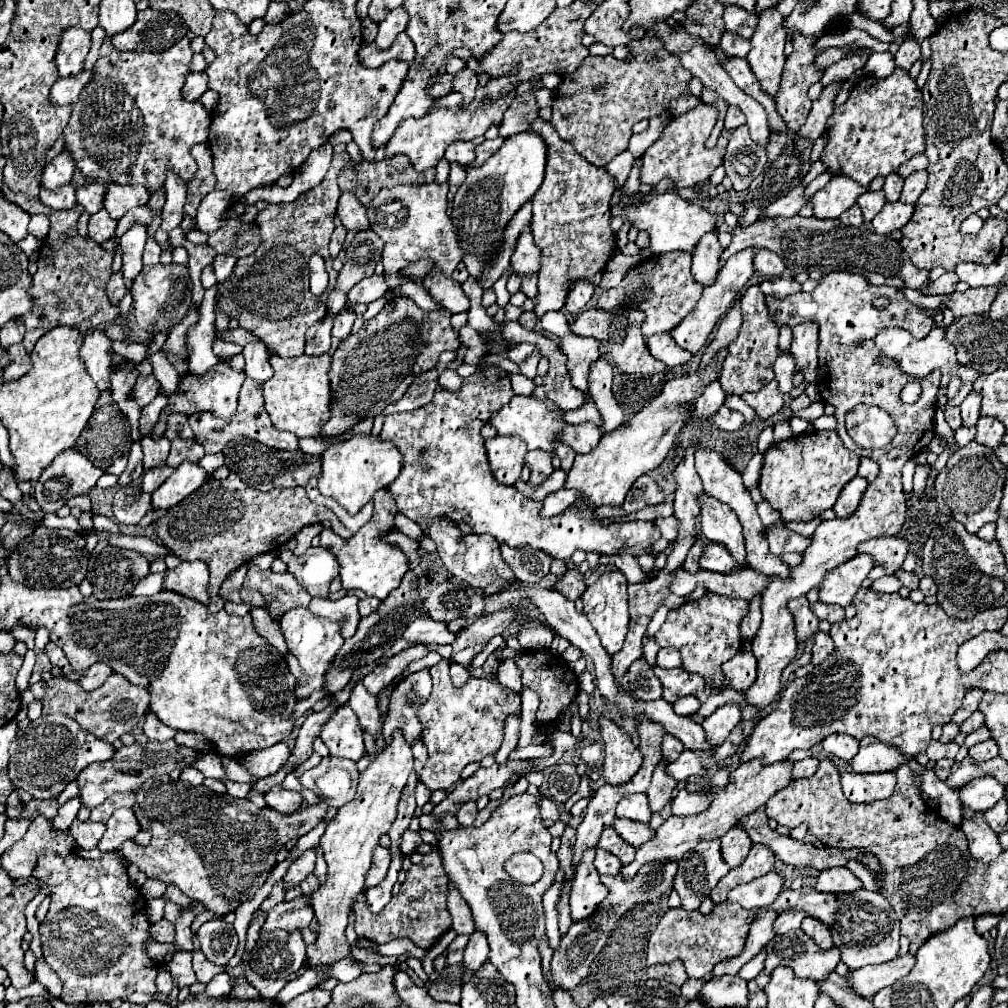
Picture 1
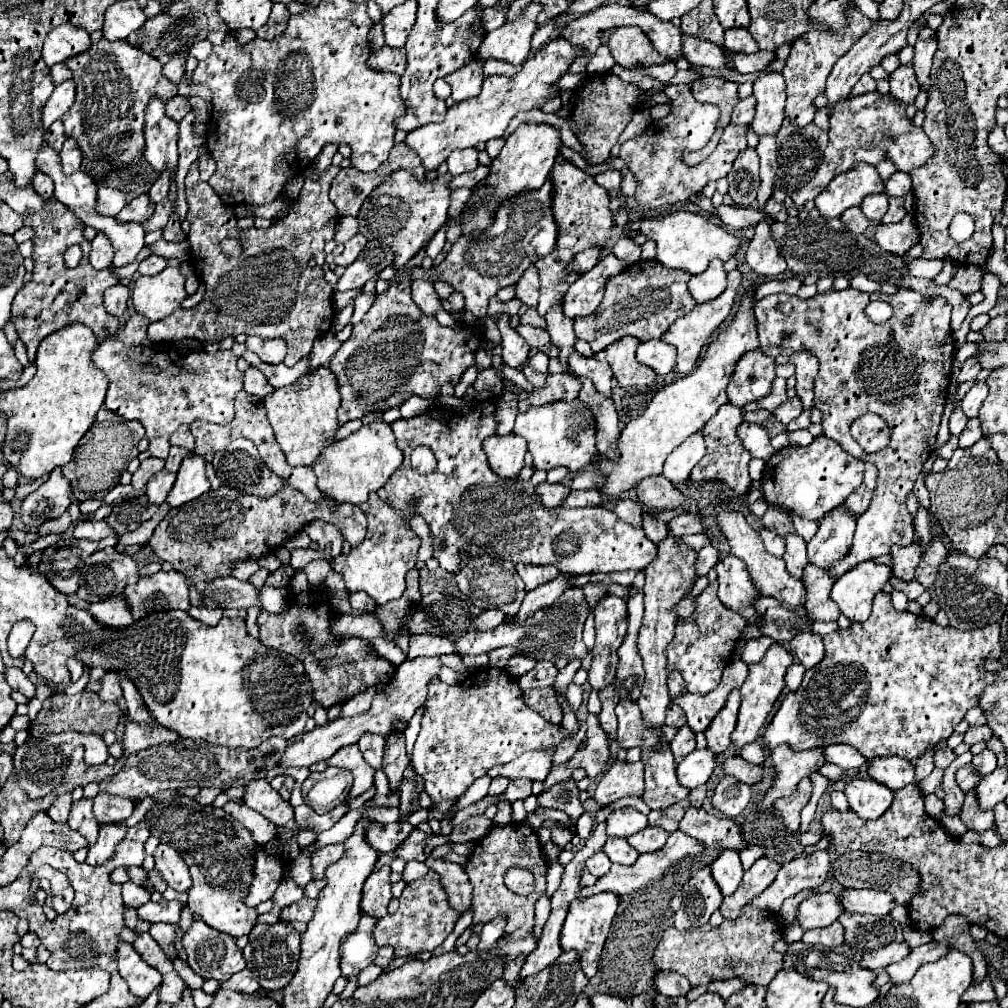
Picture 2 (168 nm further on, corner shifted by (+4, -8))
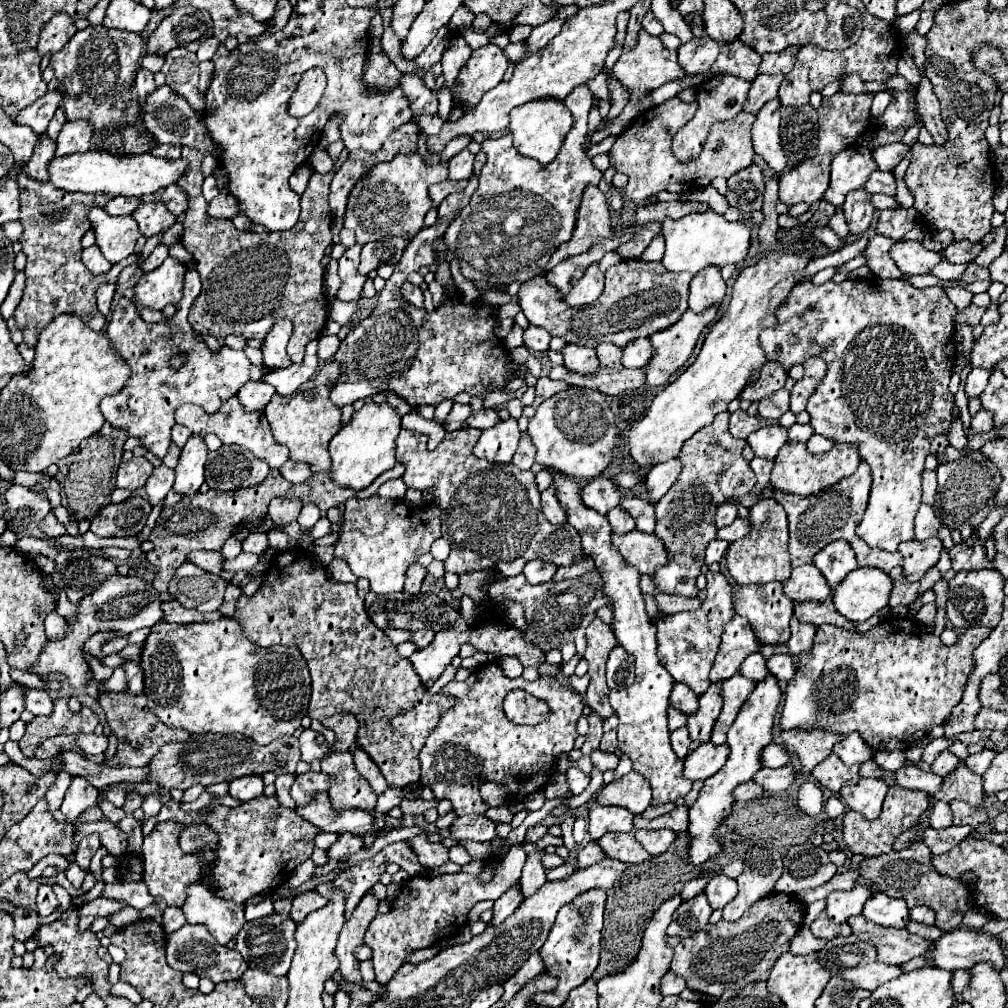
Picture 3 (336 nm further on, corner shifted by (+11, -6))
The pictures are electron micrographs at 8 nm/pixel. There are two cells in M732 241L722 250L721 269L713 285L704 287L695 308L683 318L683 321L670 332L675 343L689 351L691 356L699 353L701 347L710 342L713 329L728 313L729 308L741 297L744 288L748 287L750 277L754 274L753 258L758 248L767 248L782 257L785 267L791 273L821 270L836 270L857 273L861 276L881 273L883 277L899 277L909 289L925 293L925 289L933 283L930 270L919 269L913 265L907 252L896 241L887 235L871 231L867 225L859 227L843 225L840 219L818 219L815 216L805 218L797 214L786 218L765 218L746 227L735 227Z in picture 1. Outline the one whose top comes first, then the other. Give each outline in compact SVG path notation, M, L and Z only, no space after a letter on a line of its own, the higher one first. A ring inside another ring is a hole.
M797 214L786 218L765 218L746 227L735 227L732 241L722 250L720 266L729 260L731 255L751 247L767 248L782 257L785 267L791 273L821 270L824 272L836 270L847 273L857 273L861 276L881 273L883 277L899 277L909 289L925 293L925 289L933 283L930 280L930 270L919 269L913 265L907 252L896 241L887 235L871 231L867 225L859 227L843 225L840 219L818 219L815 216L805 218Z
M751 247L731 255L729 260L721 266L715 283L703 288L702 295L695 308L670 332L675 343L685 351L689 351L691 356L699 353L701 347L710 342L709 338L714 331L713 329L720 324L720 320L728 313L729 308L741 297L744 288L748 287L747 282L754 274L753 258L756 251L758 251L758 247Z

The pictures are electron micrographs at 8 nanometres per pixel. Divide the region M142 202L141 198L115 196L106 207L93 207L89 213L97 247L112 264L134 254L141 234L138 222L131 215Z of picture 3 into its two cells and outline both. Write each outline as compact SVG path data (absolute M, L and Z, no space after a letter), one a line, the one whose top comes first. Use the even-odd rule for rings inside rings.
M115 196L103 209L108 215L127 216L135 214L142 202L141 198Z
M93 207L89 218L96 234L97 247L112 264L134 254L136 241L141 236L138 222L131 215L108 215L101 207Z

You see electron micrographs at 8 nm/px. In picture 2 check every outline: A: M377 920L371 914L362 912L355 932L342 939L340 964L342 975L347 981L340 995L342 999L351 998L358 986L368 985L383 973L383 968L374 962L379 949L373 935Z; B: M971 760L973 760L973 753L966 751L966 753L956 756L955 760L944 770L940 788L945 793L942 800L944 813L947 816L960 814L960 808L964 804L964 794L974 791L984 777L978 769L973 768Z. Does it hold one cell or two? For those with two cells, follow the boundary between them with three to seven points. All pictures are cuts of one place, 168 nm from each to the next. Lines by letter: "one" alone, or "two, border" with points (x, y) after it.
A: two, border (374, 962), (367, 964), (355, 976), (355, 982), (358, 985)
B: two, border (970, 763), (963, 764), (955, 773), (955, 782), (964, 793)

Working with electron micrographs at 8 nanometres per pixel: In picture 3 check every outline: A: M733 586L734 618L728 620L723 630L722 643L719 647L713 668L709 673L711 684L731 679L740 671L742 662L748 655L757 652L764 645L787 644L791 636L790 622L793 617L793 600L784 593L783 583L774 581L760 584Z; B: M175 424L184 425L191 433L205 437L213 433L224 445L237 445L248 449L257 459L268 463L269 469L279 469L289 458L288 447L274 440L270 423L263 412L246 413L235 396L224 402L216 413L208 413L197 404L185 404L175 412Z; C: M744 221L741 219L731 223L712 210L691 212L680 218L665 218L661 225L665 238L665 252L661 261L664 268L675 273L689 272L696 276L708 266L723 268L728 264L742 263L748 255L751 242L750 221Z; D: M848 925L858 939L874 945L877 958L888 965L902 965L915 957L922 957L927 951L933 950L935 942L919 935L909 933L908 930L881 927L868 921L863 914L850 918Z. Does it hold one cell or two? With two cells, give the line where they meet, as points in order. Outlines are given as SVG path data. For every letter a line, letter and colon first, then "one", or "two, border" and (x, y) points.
A: two, border (737, 615), (740, 614), (749, 622), (755, 637), (761, 643)
B: one
C: one
D: one

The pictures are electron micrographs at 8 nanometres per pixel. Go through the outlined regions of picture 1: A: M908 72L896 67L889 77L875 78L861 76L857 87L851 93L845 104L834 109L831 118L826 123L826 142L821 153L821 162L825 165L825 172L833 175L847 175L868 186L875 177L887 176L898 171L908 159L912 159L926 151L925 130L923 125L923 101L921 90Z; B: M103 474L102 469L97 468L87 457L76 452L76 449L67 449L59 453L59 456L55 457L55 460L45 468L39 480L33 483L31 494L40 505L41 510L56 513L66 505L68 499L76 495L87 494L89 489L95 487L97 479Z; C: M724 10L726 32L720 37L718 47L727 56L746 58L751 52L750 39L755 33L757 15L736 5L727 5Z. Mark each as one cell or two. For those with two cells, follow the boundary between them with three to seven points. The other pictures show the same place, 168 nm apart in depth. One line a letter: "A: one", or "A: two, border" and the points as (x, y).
A: one
B: one
C: two, border (726, 32), (733, 32), (749, 40)

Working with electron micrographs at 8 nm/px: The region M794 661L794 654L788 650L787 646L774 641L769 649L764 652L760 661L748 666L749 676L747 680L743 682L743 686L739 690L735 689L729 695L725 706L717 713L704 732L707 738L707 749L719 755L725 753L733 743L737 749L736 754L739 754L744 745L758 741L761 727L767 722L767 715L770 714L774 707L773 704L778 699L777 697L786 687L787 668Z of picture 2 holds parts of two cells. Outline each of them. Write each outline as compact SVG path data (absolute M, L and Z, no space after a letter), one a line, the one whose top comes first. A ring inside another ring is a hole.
M778 641L774 643L764 652L760 661L748 666L749 676L743 682L743 686L739 688L741 695L741 704L738 711L737 724L735 730L731 734L732 743L736 746L736 754L741 752L744 745L758 741L760 730L767 722L767 715L770 714L777 701L777 697L781 695L781 691L785 689L785 675L787 668L795 661L794 654L788 650L787 646L783 646Z
M735 689L727 698L725 706L717 713L704 732L707 738L707 749L710 749L712 753L717 755L725 753L732 744L731 734L737 724L740 704L740 691Z

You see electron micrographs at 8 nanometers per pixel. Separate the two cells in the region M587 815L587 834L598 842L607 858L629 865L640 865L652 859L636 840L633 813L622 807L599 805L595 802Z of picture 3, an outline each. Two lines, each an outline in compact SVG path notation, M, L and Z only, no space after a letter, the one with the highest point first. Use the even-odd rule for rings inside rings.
M595 802L587 815L587 834L591 841L599 841L603 835L628 833L634 830L633 813L622 807L599 805Z
M635 830L628 833L606 834L597 842L607 858L629 865L640 865L648 862L653 856L642 847L639 840L636 840Z

